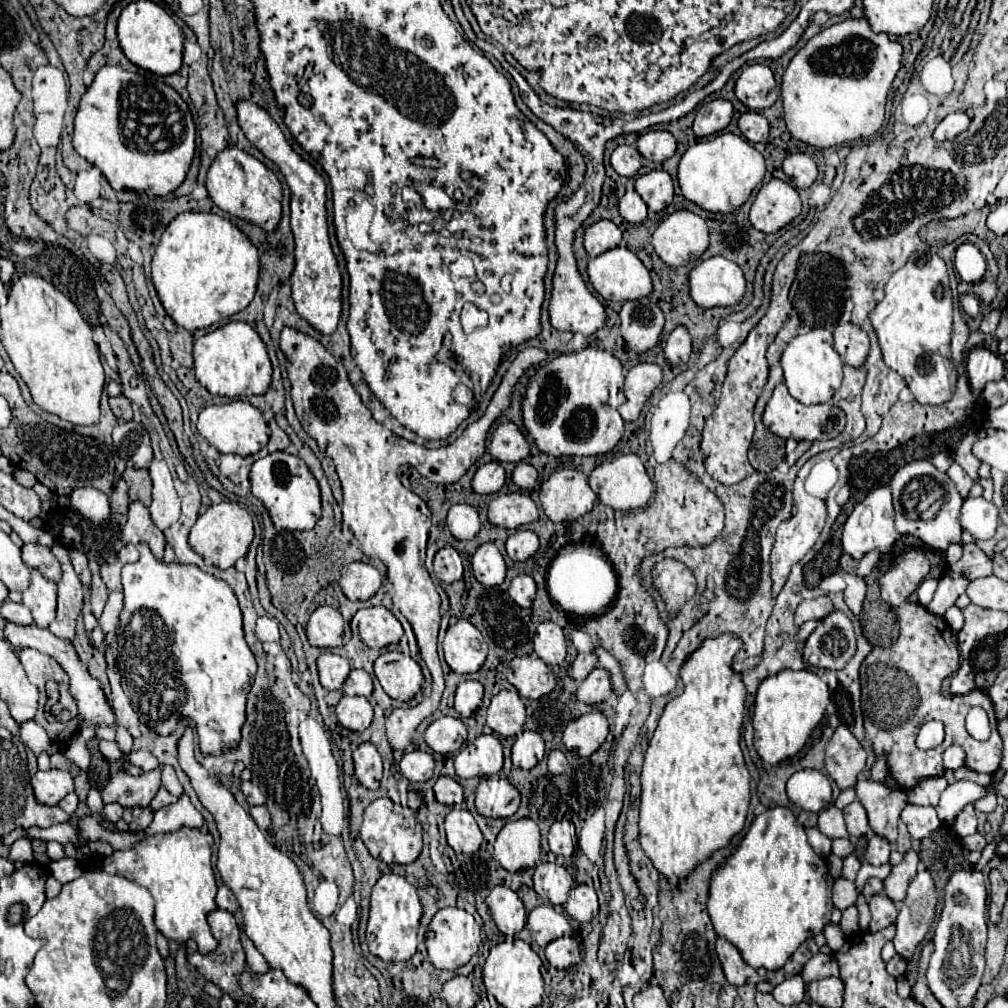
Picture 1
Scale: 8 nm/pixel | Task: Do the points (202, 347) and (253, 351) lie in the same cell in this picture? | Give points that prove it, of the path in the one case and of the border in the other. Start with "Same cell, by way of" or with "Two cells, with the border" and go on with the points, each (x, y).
Same cell, by way of (248, 361)

